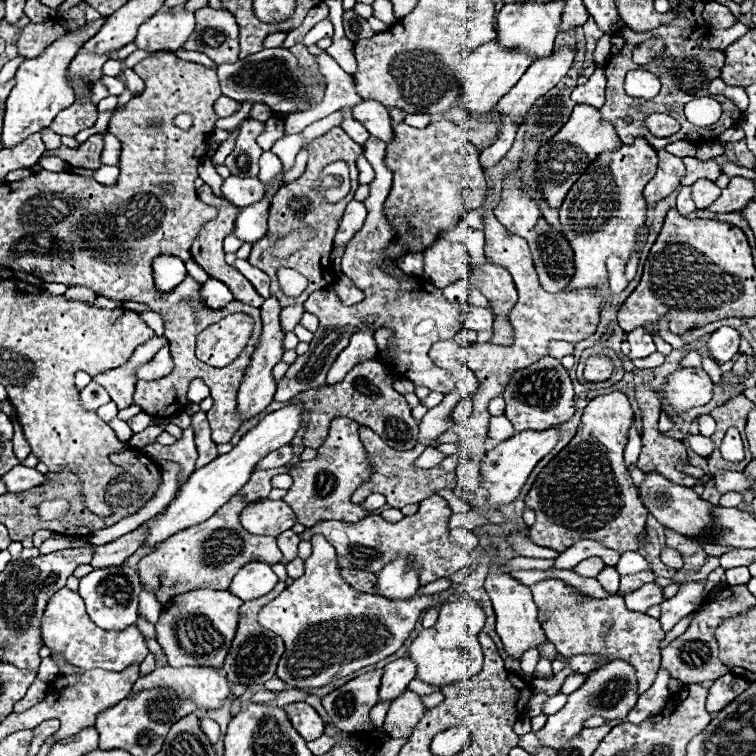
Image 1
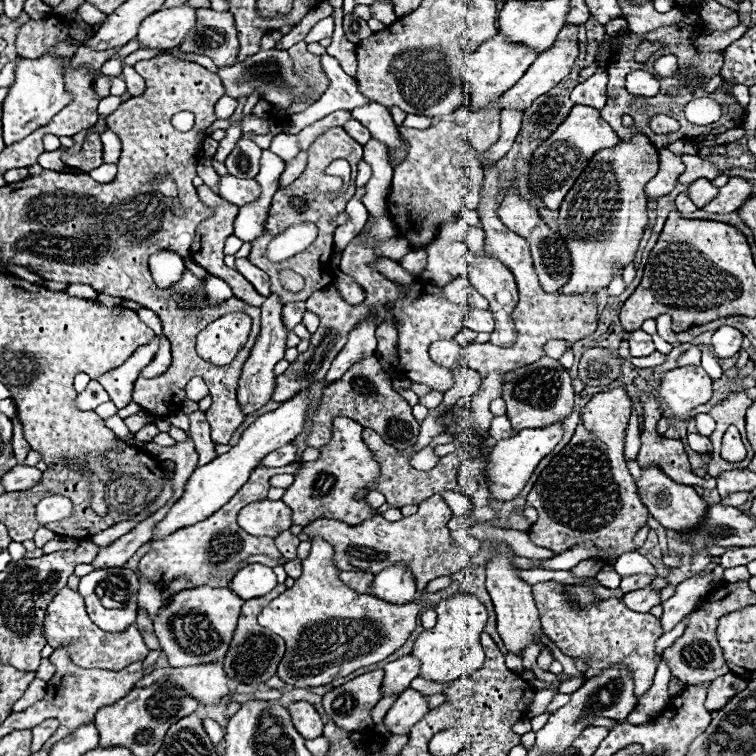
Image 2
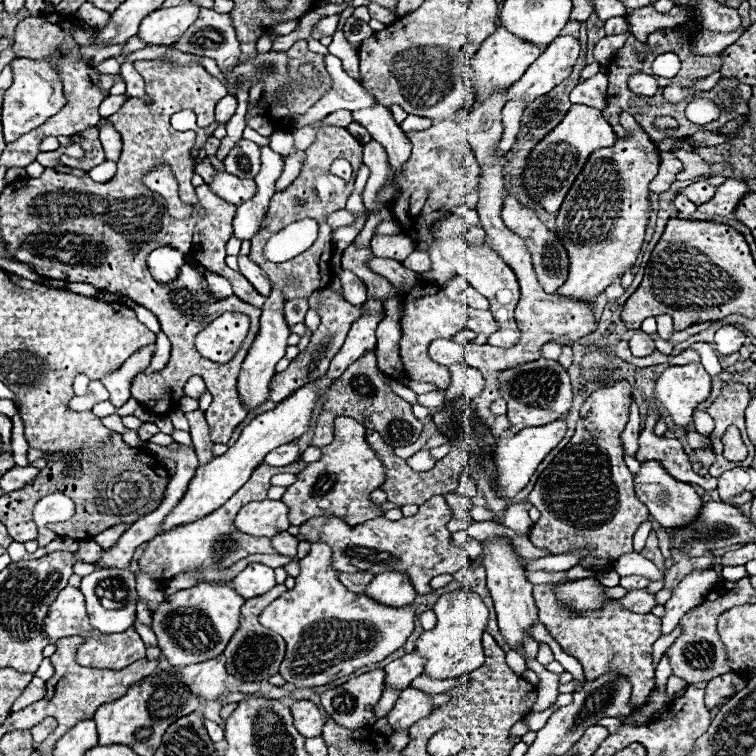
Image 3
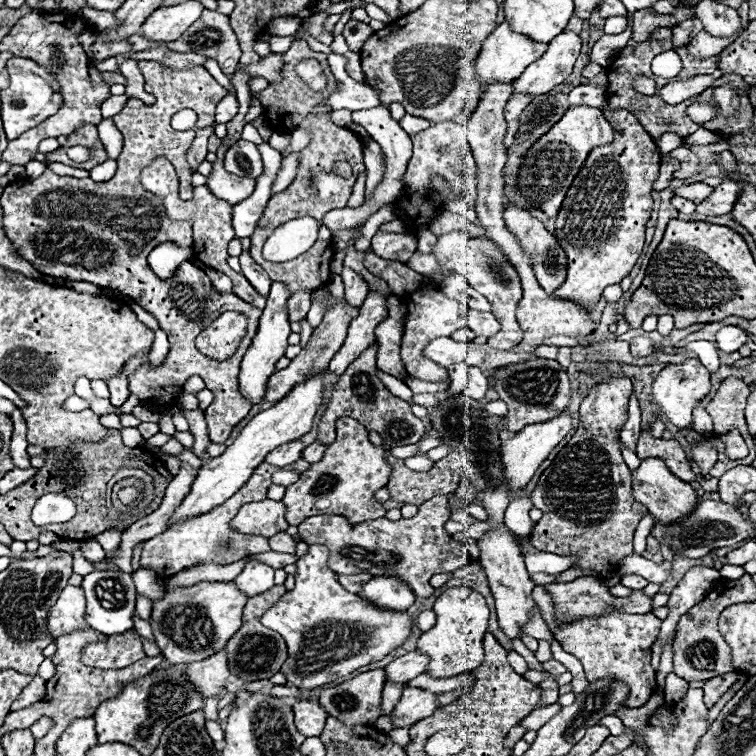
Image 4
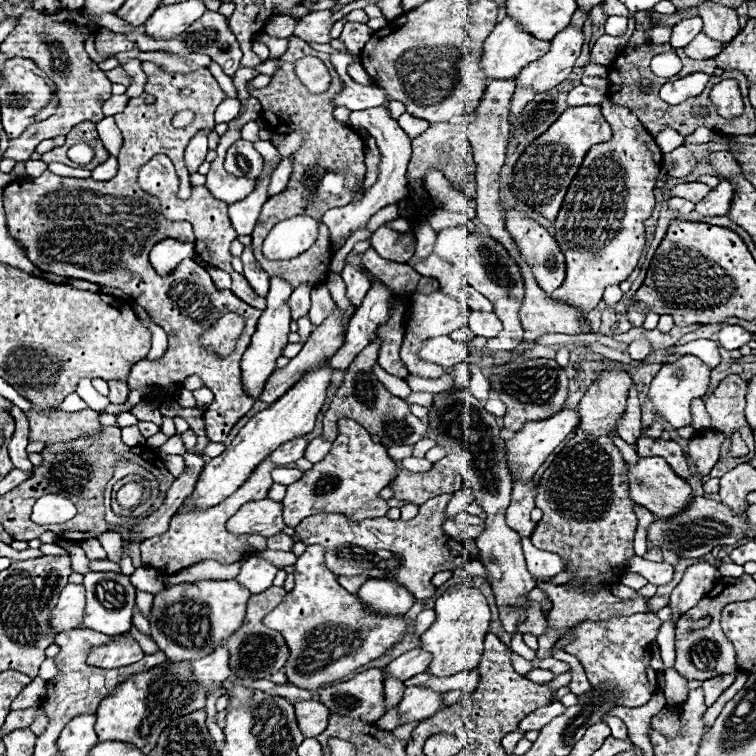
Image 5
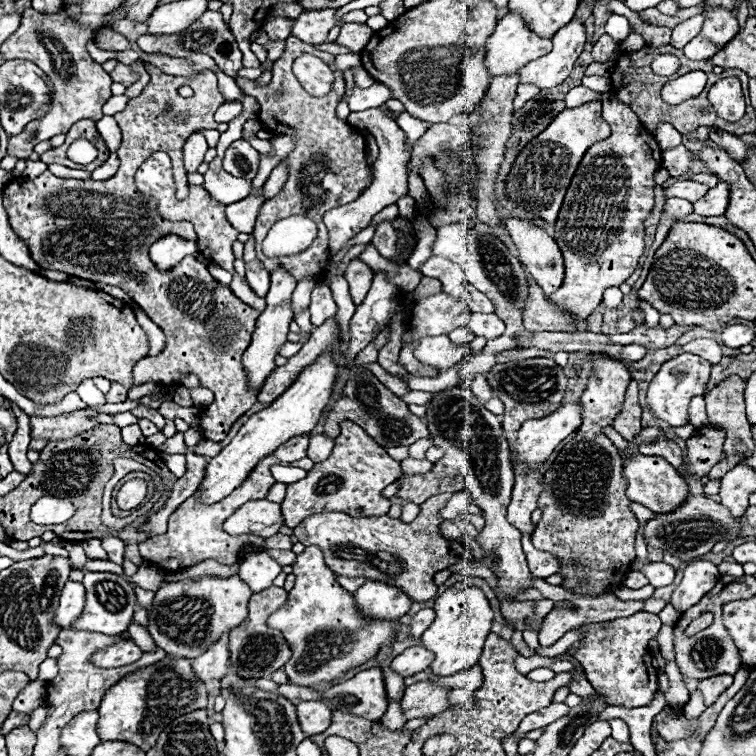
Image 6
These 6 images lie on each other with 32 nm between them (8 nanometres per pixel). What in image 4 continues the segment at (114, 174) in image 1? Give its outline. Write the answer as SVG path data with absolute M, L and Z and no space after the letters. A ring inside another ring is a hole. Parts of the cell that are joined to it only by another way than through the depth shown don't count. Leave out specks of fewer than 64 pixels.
M106 160L100 166L90 170L90 178L96 182L108 182L108 178L112 178L116 174L116 162L114 160Z

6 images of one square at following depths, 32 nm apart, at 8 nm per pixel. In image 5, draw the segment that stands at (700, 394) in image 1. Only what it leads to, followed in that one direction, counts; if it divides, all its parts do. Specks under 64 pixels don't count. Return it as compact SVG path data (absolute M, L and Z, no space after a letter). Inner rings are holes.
M682 356L678 362L662 366L662 370L654 376L654 380L650 384L648 398L654 404L658 416L662 416L674 428L682 428L682 426L690 426L692 400L706 396L708 384L710 384L710 370L708 370L708 366L696 356Z

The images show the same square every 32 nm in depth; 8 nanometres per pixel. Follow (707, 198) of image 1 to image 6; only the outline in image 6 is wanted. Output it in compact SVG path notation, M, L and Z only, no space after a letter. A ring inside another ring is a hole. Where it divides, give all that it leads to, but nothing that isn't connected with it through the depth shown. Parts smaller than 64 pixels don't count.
M686 180L686 182L676 182L676 184L672 184L670 188L666 188L666 190L664 190L664 196L666 196L666 198L676 196L676 198L684 198L684 200L688 200L688 202L696 202L698 198L702 198L704 192L708 192L708 186L706 186L706 184Z

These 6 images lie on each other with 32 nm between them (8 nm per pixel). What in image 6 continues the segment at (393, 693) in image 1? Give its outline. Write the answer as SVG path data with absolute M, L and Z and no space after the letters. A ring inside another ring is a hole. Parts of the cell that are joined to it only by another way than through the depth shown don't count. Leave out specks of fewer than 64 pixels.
M412 646L392 660L392 670L396 670L396 674L400 674L402 678L408 678L412 674L424 672L432 664L432 660L434 654L430 650L422 646Z

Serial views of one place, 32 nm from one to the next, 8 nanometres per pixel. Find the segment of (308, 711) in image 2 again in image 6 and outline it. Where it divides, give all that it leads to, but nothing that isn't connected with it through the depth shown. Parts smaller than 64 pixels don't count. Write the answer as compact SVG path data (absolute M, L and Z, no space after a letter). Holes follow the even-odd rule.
M320 700L300 702L296 704L296 712L306 736L322 734L330 726L330 720L332 720L332 710Z

